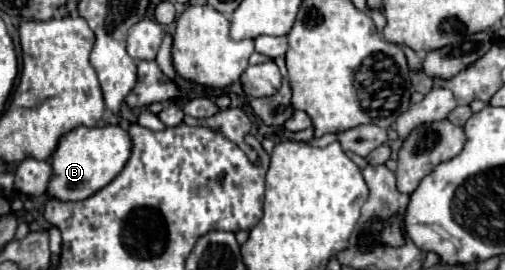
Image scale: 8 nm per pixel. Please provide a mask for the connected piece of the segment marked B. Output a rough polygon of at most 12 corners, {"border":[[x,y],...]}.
{"border":[[79,126],[51,154],[47,194],[85,200],[131,156],[121,126]]}

